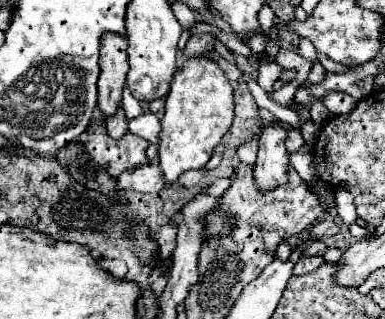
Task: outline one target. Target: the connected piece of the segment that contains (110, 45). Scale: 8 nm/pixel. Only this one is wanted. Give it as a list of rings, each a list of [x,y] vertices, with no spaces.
[[[108,34],[102,40],[102,60],[100,60],[100,78],[98,78],[98,110],[102,118],[110,118],[122,104],[122,90],[128,72],[128,42],[122,36]]]

